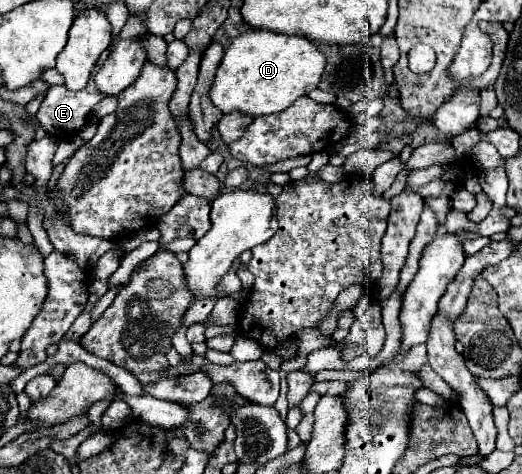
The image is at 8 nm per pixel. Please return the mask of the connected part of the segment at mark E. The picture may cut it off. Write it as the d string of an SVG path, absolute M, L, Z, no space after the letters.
M96 65L92 69L88 87L78 93L68 91L64 85L50 87L46 91L46 97L44 97L36 117L42 123L42 129L50 137L76 135L84 127L86 117L92 111L92 107L104 99L104 95L96 89L96 83L94 83L94 73L98 69L100 69L100 65Z

